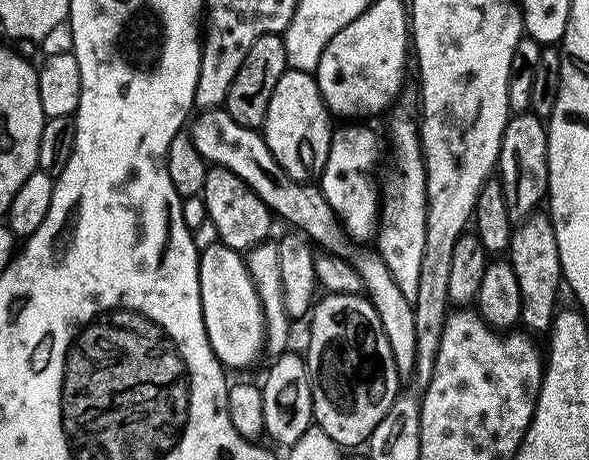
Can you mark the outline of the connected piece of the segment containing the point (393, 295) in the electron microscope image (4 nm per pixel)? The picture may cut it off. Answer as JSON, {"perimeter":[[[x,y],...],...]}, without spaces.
{"perimeter":[[[205,109],[199,114],[196,122],[190,125],[194,139],[194,147],[204,156],[204,160],[212,165],[220,165],[224,169],[234,171],[253,191],[268,205],[277,218],[289,221],[293,230],[299,231],[315,243],[321,250],[346,259],[358,271],[364,284],[364,293],[372,302],[374,311],[378,311],[378,319],[382,319],[382,331],[386,331],[386,343],[390,343],[392,358],[396,364],[397,374],[408,375],[416,372],[416,331],[414,329],[414,311],[412,302],[402,295],[398,283],[394,283],[394,275],[390,275],[390,267],[380,258],[379,252],[367,253],[359,249],[359,244],[344,232],[343,225],[336,217],[336,212],[326,203],[326,195],[319,184],[296,181],[274,159],[268,150],[263,136],[257,130],[247,129],[234,119],[230,119],[227,109]]]}

